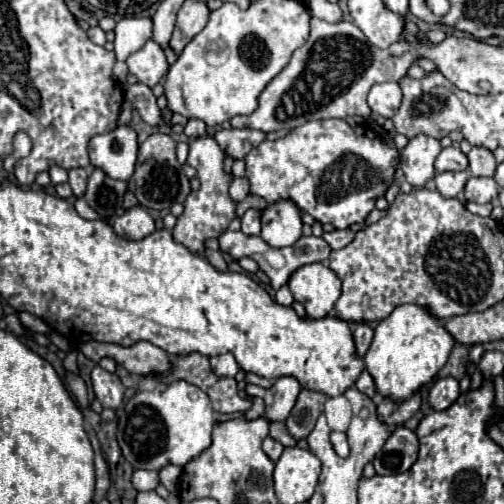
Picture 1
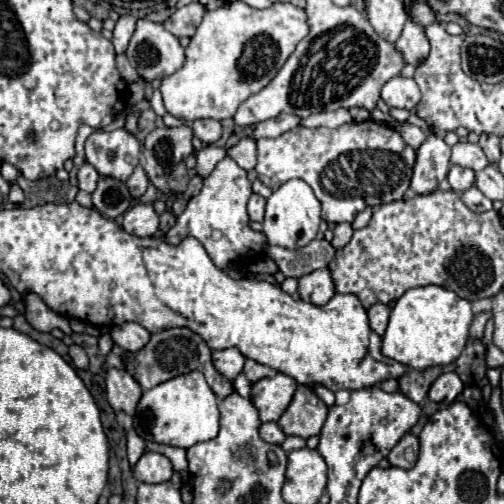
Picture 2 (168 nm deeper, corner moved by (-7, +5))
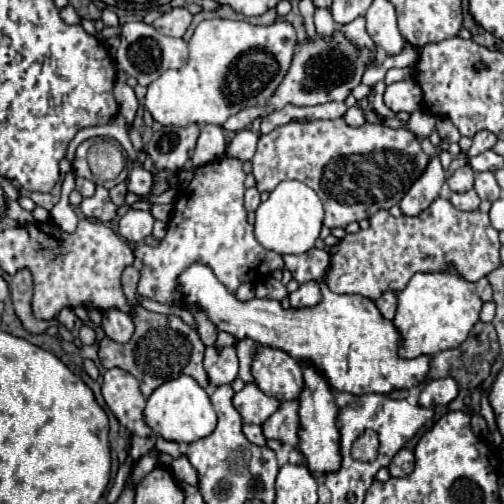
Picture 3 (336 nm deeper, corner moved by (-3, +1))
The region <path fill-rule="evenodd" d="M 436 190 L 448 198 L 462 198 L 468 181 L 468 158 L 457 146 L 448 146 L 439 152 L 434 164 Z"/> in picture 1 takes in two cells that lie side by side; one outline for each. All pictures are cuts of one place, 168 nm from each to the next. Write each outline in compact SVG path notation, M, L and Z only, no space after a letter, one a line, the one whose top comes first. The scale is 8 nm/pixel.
M448 146L439 152L434 164L436 173L444 173L446 171L467 171L468 158L462 153L457 146Z
M446 171L444 173L436 173L434 182L436 190L448 198L462 198L462 193L468 181L469 173L467 171Z

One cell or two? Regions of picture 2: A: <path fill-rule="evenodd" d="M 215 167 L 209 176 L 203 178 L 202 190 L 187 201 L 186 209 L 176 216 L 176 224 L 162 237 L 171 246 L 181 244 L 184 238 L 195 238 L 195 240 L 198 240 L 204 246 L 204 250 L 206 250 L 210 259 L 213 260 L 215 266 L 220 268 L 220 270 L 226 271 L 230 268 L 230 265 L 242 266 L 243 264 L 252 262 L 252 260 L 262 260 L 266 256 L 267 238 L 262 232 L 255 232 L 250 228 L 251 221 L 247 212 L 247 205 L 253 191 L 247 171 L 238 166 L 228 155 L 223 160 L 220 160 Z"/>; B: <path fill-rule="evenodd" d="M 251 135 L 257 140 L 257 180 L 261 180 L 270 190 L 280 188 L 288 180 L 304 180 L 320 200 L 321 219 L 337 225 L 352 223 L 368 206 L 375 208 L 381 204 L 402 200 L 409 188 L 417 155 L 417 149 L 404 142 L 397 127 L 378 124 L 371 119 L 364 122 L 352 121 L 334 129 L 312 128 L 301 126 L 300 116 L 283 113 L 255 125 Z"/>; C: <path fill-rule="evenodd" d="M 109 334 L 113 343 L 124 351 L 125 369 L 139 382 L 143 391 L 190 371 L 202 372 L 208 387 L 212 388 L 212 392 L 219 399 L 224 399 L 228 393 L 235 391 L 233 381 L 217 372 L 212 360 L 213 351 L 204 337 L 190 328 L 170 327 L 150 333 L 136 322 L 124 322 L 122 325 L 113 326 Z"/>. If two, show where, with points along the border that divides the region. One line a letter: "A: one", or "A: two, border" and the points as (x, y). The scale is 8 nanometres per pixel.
A: one
B: two, border (300, 125), (298, 124), (275, 137), (260, 137), (257, 140)
C: two, border (151, 333), (147, 341), (136, 351), (124, 351)

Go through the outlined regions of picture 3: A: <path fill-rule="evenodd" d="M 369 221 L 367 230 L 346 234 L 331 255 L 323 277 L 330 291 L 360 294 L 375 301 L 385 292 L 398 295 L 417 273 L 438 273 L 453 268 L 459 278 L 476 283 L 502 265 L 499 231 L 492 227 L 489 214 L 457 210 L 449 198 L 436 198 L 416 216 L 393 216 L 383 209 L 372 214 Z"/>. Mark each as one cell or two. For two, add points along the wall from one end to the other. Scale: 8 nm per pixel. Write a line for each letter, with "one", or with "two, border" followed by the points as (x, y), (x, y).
A: one

